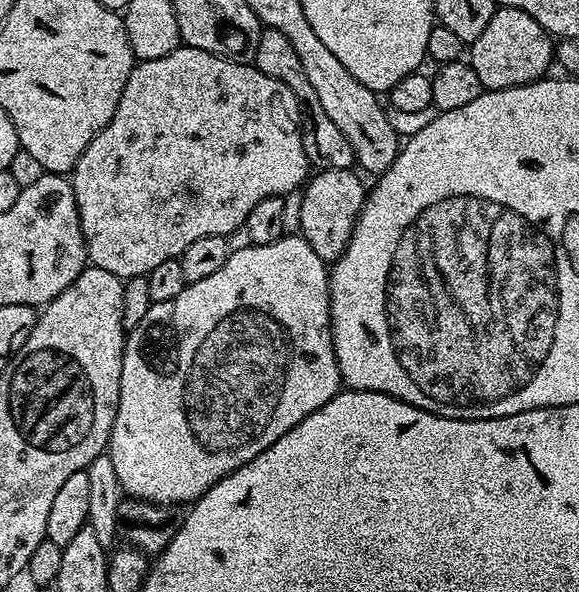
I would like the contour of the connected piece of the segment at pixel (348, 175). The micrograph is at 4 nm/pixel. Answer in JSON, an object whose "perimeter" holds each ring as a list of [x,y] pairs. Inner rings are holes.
{"perimeter":[[[318,170],[304,184],[299,198],[299,225],[301,238],[319,253],[319,257],[327,265],[337,262],[338,257],[347,249],[351,241],[351,233],[357,224],[359,213],[367,198],[367,183],[356,170],[323,171]]]}

